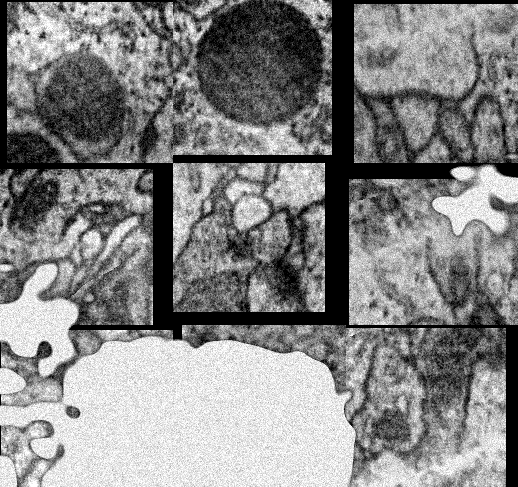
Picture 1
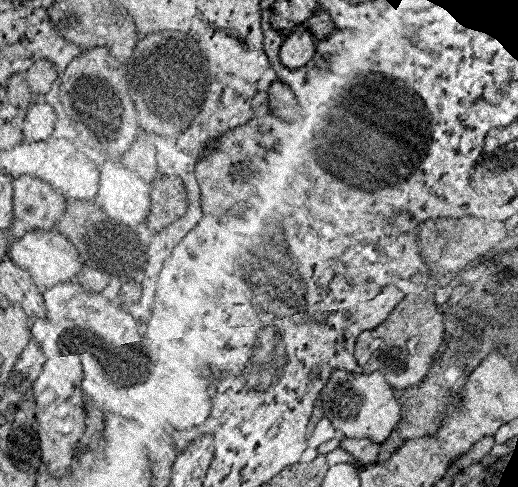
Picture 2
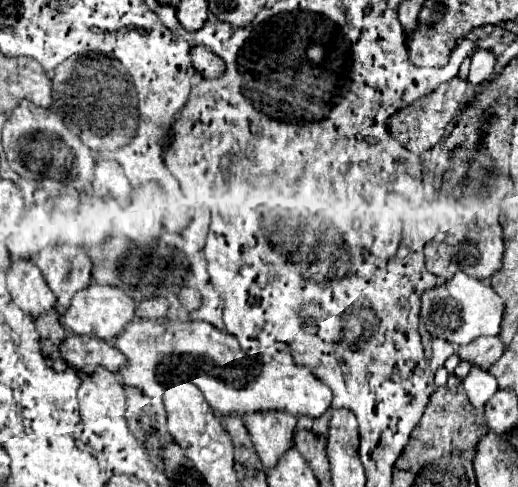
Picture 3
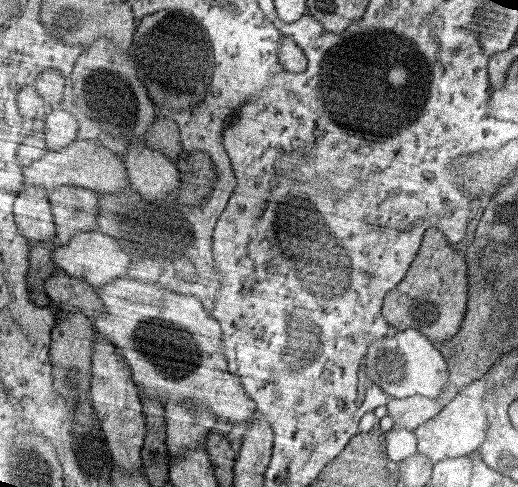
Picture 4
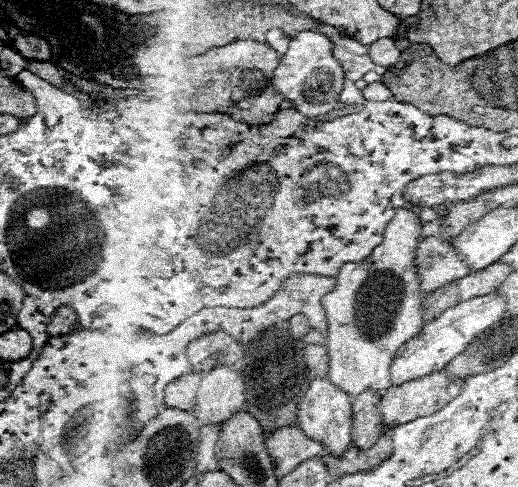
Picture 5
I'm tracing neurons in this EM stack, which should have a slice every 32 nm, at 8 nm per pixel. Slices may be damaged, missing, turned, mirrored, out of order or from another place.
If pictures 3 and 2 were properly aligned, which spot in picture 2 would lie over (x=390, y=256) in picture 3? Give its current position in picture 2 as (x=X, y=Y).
(x=367, y=329)

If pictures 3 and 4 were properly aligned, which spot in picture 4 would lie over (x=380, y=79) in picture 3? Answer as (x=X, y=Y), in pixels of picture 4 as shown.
(x=452, y=118)

